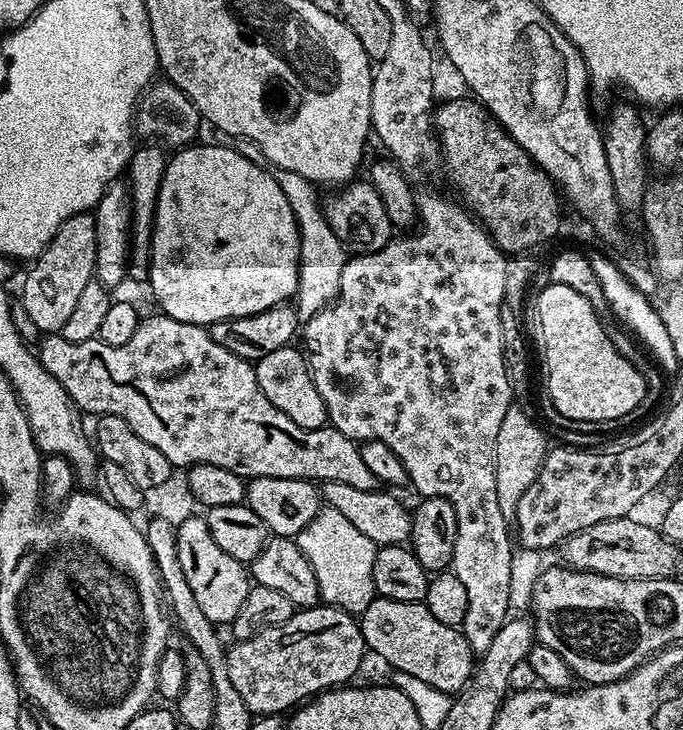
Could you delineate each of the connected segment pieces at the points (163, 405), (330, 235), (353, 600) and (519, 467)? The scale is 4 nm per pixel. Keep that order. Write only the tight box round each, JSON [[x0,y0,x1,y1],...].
[[38,314,377,491],[271,168,346,322],[294,507,378,614],[495,403,550,519]]

